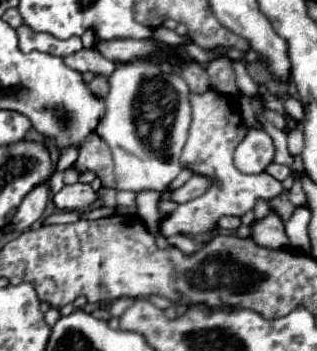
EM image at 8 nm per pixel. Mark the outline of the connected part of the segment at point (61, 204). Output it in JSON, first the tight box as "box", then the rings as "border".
{"box":[54,183,98,211],"border":[[[74,183],[74,185],[64,185],[62,191],[54,195],[54,205],[58,205],[58,209],[86,211],[96,199],[98,193],[92,189],[90,183]]]}

